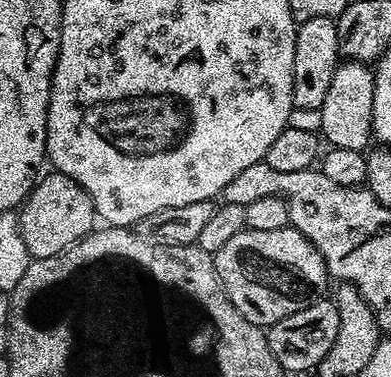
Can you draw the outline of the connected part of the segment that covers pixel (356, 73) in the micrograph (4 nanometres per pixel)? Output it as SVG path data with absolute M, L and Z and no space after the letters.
M338 62L335 77L331 77L331 85L327 88L327 97L323 97L323 105L319 109L320 134L329 147L364 152L370 146L375 105L374 74L374 68L368 62Z

